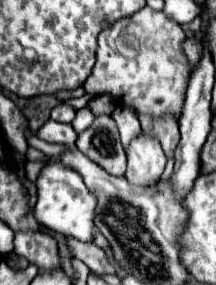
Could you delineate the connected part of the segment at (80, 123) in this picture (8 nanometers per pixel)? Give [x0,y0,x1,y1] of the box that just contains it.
[74,104,94,132]

